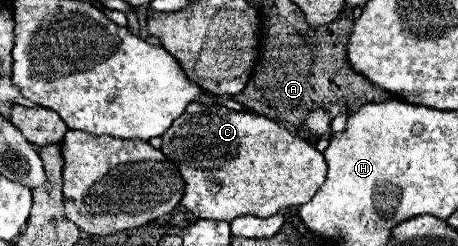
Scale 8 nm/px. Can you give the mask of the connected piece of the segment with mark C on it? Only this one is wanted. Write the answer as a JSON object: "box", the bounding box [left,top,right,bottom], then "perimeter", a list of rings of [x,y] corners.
{"box":[162,103,328,223],"perimeter":[[[190,103],[186,113],[182,113],[182,117],[178,117],[178,121],[174,121],[174,125],[170,125],[170,129],[162,135],[162,153],[174,161],[186,183],[178,209],[190,211],[198,219],[218,219],[228,223],[240,215],[250,213],[270,217],[284,207],[300,207],[308,203],[326,181],[328,171],[324,155],[304,137],[268,117],[250,111],[232,111],[224,105]]]}

